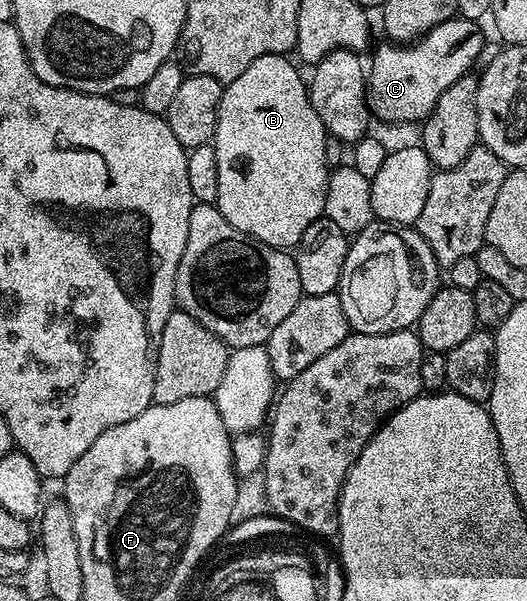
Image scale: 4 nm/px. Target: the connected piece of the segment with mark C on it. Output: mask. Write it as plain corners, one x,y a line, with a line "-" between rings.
453,17
445,20
441,24
437,24
437,28
433,28
428,34
424,34
422,38
415,39
410,44
386,44
375,55
372,56
371,62
369,58
369,105
371,113
376,119
379,118
383,122
415,122
422,123
423,119
429,116
429,112
433,112
433,104
437,104
437,100
441,100
441,94
449,88
449,84
453,84
462,76
472,69
471,65
479,58
479,53
483,50
483,34
479,31
481,28
479,22
470,22
468,18

